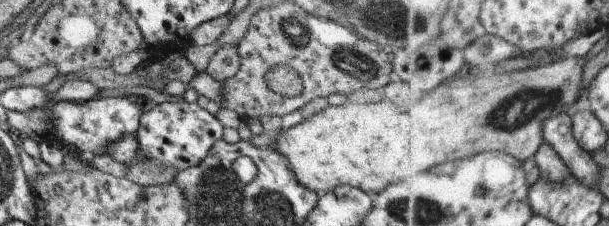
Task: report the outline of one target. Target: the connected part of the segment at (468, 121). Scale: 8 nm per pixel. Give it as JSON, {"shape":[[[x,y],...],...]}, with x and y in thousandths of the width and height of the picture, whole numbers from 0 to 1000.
{"shape":[[[956,239],[941,243],[828,332],[782,314],[764,345],[731,363],[716,398],[675,425],[660,460],[632,429],[611,460],[570,447],[562,469],[540,465],[484,562],[461,580],[447,650],[475,708],[488,805],[511,850],[530,858],[573,819],[612,872],[665,779],[688,779],[737,708],[760,708],[793,673],[833,673],[859,717],[880,708],[897,633],[895,540],[918,504],[931,504],[951,451],[957,416],[961,283],[964,257]]]}

